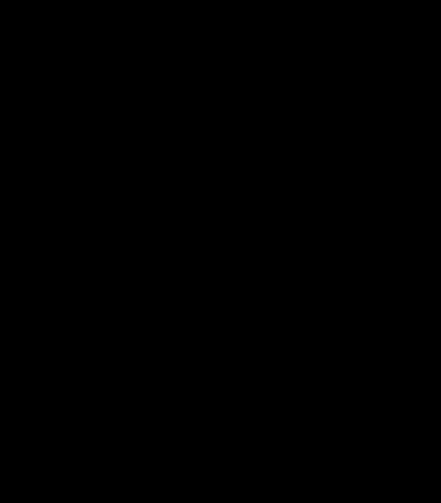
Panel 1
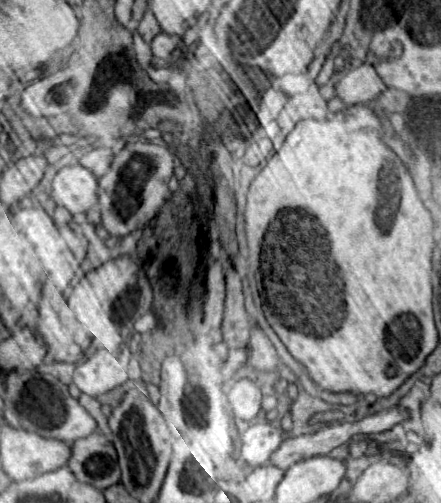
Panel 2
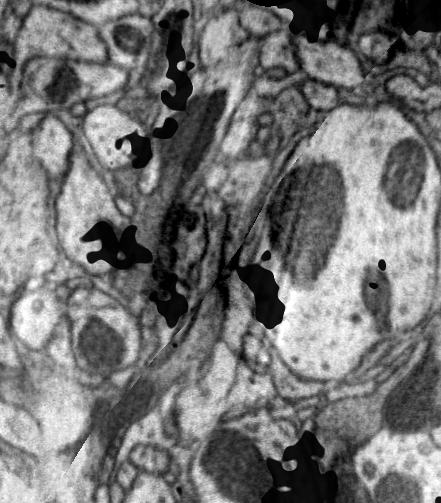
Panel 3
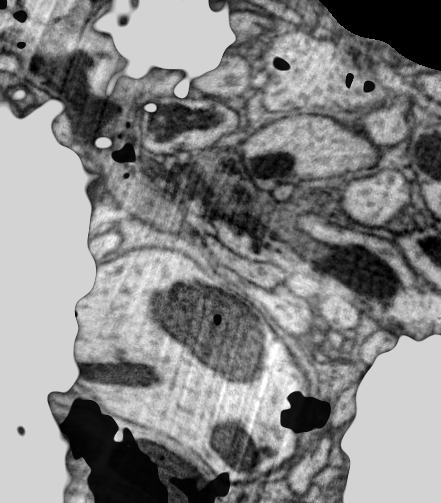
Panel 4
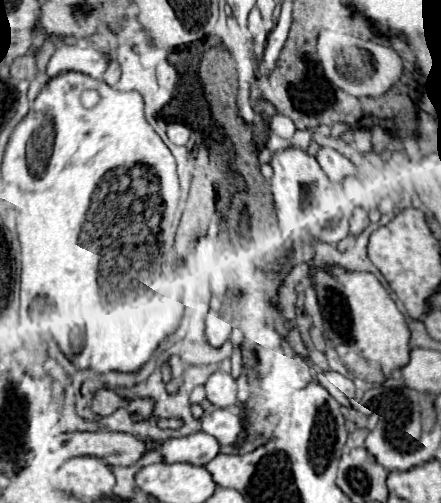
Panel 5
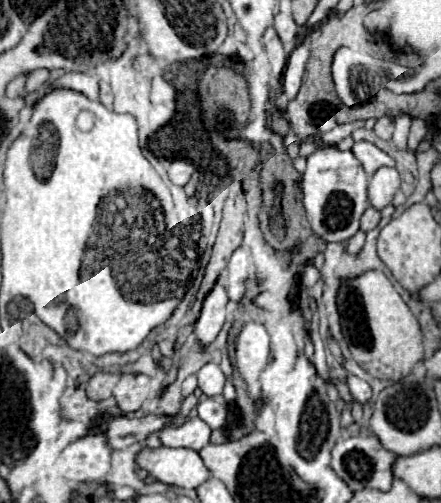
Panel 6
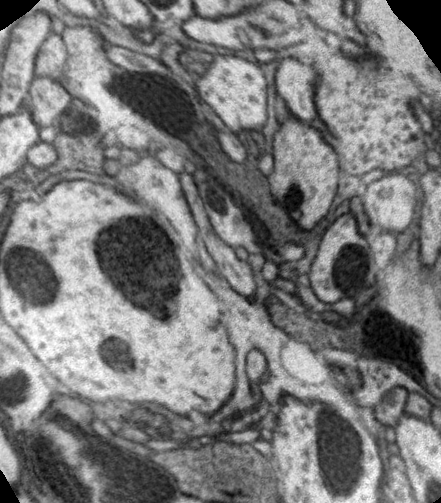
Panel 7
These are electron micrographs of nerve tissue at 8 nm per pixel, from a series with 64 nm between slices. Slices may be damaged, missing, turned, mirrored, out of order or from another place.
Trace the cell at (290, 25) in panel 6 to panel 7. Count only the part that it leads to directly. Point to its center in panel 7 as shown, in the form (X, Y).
(418, 404)

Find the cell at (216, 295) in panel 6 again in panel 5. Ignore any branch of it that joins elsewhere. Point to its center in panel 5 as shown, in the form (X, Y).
(195, 300)

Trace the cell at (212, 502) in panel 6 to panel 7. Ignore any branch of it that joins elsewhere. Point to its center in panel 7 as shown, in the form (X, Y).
(50, 59)

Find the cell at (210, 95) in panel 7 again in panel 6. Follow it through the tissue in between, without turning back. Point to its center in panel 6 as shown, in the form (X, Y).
(362, 391)

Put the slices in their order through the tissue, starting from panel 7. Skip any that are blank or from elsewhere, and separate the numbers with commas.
7, 3, 4, 2, 5, 6

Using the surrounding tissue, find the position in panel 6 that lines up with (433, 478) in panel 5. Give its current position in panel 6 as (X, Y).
(436, 459)

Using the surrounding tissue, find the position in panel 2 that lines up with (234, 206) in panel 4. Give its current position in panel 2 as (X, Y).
(183, 273)

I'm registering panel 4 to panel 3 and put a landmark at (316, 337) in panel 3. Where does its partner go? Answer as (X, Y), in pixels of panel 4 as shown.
(94, 312)

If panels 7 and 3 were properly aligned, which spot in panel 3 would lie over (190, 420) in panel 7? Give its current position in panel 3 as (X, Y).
(345, 370)

